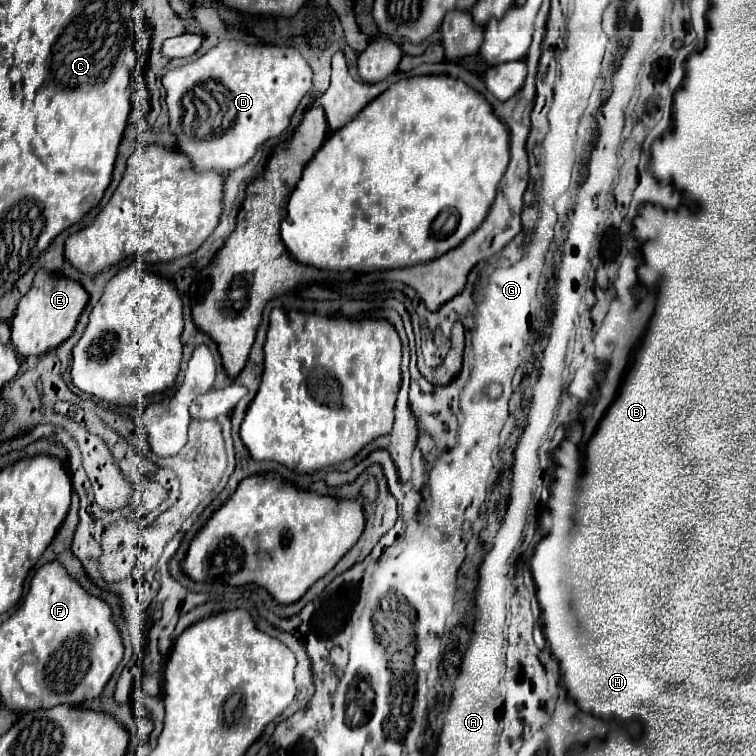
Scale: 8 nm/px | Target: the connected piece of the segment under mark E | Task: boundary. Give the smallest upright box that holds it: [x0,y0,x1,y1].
[10,270,88,356]

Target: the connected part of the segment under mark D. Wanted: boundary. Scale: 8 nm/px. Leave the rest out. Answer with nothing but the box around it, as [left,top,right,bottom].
[162,40,312,174]

